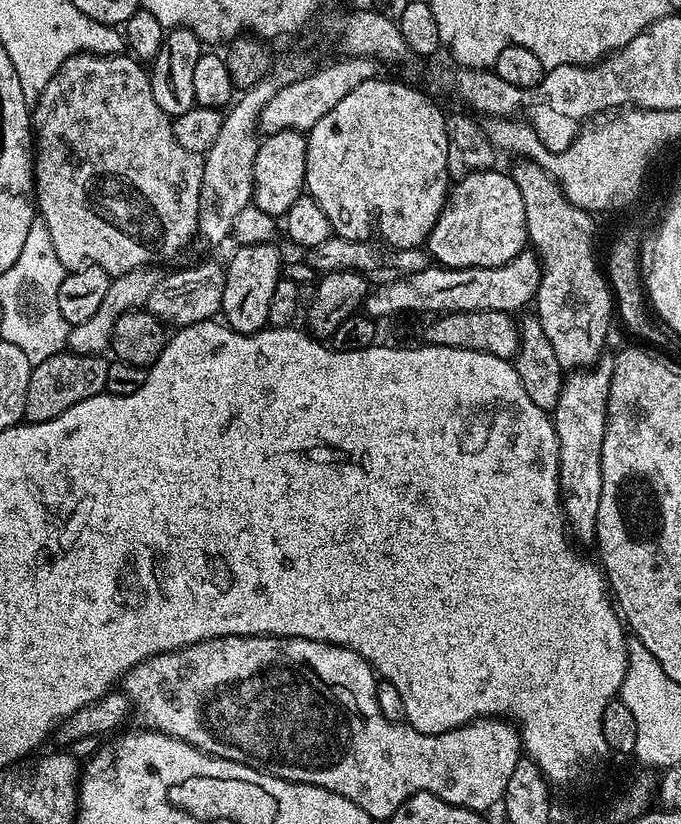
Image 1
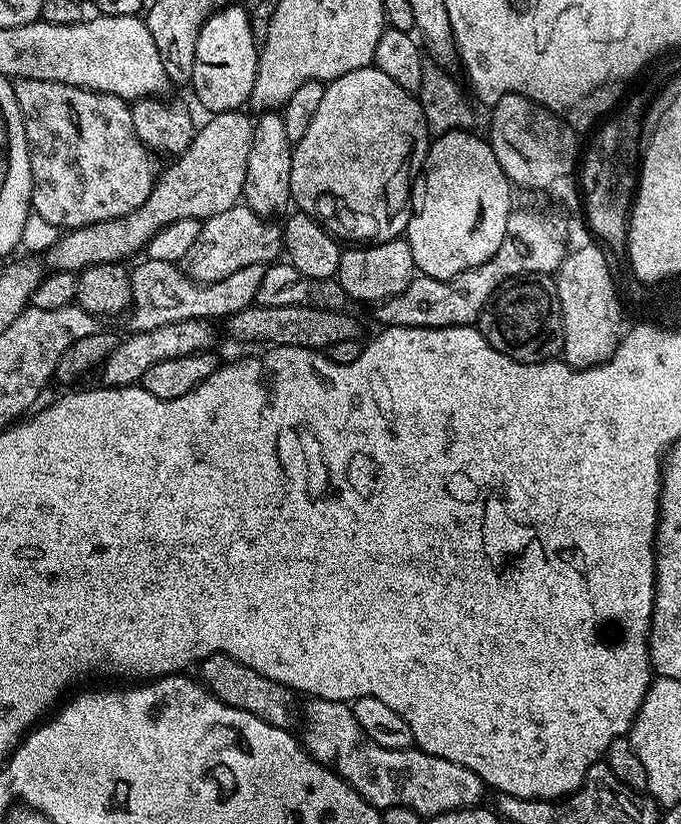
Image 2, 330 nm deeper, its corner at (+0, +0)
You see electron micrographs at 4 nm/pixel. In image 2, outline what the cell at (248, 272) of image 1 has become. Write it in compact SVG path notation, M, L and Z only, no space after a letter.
M269 110L267 112L259 113L254 120L254 138L252 139L252 145L250 146L250 159L247 162L246 168L246 186L244 187L244 194L242 197L243 203L247 204L250 210L254 210L259 216L265 218L276 218L276 215L283 210L284 207L289 207L292 195L290 194L290 162L292 161L292 149L294 147L294 141L286 134L286 122L283 115L279 111Z

